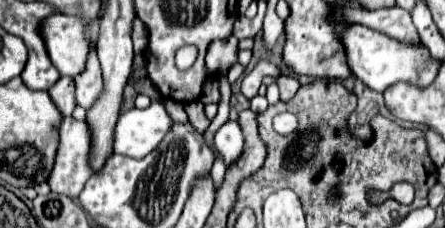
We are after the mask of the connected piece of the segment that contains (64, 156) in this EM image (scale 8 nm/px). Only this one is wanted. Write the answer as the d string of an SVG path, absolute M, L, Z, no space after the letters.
M64 117L60 121L60 145L54 169L48 177L52 191L64 193L68 197L80 195L84 181L88 181L92 175L92 169L88 165L88 151L90 131L86 129L86 121Z

